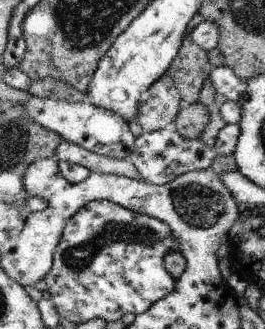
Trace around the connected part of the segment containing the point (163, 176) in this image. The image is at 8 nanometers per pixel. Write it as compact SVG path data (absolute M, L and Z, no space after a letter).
M171 123L167 128L157 130L157 132L144 130L141 136L136 137L135 150L127 159L137 168L141 181L154 185L164 185L182 174L208 169L212 166L215 156L219 156L219 154L231 155L236 148L239 135L240 128L238 124L226 124L218 132L215 145L207 146L200 138L187 140L187 138L179 136L174 123Z

